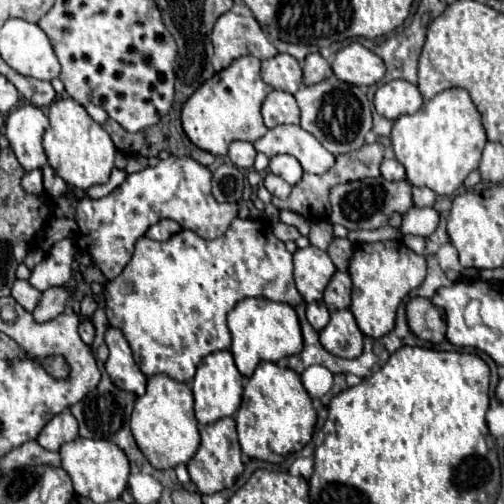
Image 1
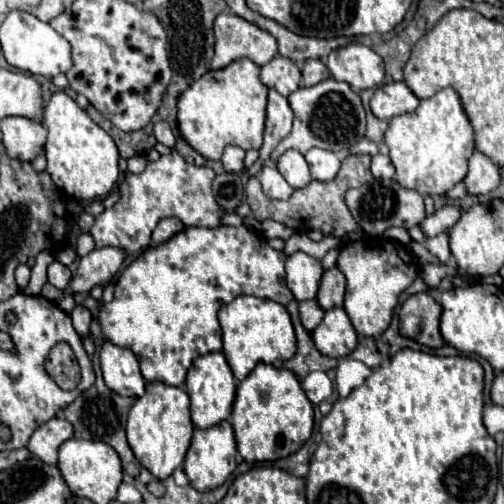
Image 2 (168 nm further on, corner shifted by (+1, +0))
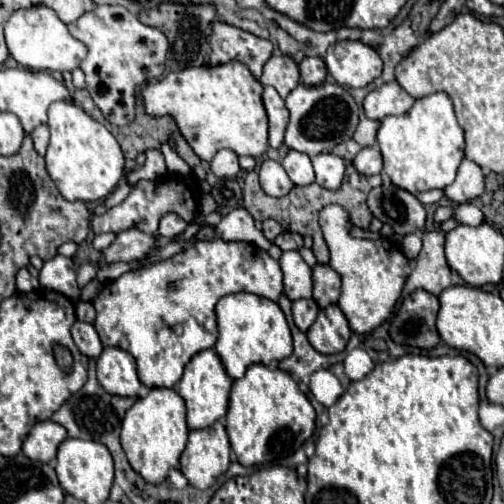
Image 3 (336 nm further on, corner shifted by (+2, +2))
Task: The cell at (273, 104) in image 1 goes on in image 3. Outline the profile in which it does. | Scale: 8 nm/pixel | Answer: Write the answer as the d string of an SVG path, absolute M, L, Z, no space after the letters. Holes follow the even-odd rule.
M264 87L262 103L264 103L268 121L270 121L270 147L278 149L284 145L284 131L288 125L288 109L284 105L284 99L278 95L278 91L274 87Z

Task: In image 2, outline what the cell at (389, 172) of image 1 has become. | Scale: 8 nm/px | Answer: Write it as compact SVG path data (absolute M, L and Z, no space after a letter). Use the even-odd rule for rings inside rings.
M375 155L371 159L371 173L377 179L393 179L395 177L395 167L393 167L389 155Z

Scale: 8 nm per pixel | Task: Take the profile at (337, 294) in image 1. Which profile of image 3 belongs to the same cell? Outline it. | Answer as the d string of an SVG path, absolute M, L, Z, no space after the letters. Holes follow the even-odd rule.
M316 263L312 269L312 299L320 309L336 303L340 297L340 275L330 267Z

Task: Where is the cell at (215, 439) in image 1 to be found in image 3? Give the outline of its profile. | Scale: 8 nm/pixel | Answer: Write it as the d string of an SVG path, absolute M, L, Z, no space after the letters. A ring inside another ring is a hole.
M216 421L214 425L198 431L190 431L188 445L180 457L180 471L188 483L206 489L230 465L230 441L226 427Z

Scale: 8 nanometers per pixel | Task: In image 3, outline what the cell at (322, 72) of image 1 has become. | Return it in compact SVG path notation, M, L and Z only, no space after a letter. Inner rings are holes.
M304 57L300 63L300 81L304 85L320 85L326 79L326 65L320 57Z

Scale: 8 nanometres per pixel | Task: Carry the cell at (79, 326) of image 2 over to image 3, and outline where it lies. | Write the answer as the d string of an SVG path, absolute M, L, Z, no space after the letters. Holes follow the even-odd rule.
M76 321L72 325L72 337L74 337L74 343L76 343L76 347L80 349L82 355L86 355L90 359L98 359L100 357L104 347L100 343L100 337L98 337L96 329L90 323Z

